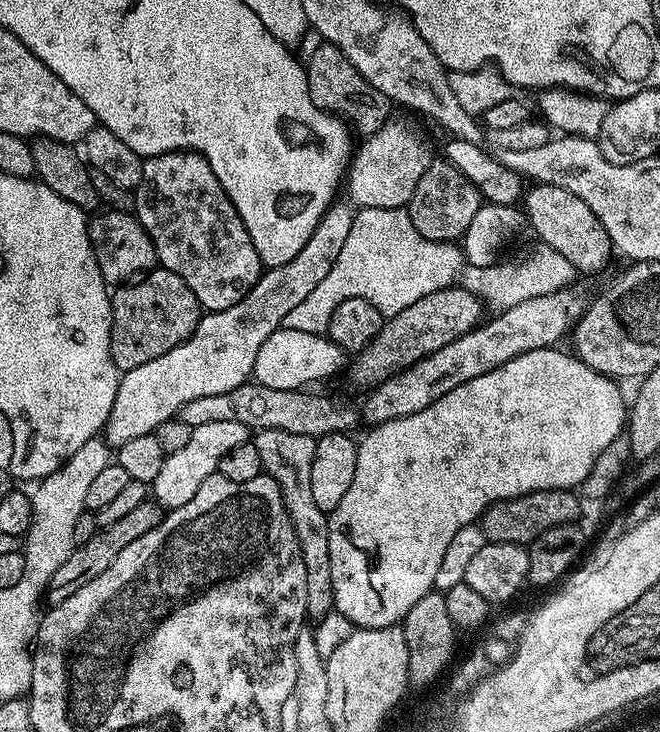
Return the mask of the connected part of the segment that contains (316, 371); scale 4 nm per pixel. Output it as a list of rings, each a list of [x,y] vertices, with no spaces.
[[[281,326],[259,346],[252,376],[255,383],[274,386],[274,390],[304,390],[312,386],[315,380],[324,380],[334,375],[340,367],[341,371],[346,364],[344,356],[345,349],[339,348],[327,335]]]

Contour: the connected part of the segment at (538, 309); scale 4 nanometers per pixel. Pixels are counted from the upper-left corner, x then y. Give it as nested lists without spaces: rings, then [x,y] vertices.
[[[572,286],[558,289],[554,293],[520,301],[504,312],[497,312],[492,316],[493,320],[485,319],[472,331],[462,334],[462,338],[446,342],[442,350],[422,358],[418,363],[382,381],[365,395],[368,397],[364,400],[364,408],[362,404],[363,423],[375,426],[390,422],[394,418],[409,416],[418,410],[424,410],[426,406],[442,398],[442,394],[450,394],[454,386],[462,386],[462,382],[470,382],[470,378],[478,378],[478,374],[486,374],[518,358],[518,354],[526,354],[535,348],[559,345],[559,340],[563,336],[565,339],[586,307],[586,300],[574,289]]]

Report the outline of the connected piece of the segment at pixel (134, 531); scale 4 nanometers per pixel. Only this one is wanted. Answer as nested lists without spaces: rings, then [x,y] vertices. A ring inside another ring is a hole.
[[[146,498],[138,506],[134,506],[134,510],[130,510],[128,514],[122,514],[122,518],[113,520],[104,526],[108,528],[101,527],[86,543],[75,545],[69,556],[62,562],[62,566],[58,566],[58,570],[54,570],[54,574],[50,578],[46,593],[47,603],[49,605],[61,604],[66,598],[70,598],[70,594],[74,594],[74,590],[78,590],[82,586],[86,586],[86,582],[98,578],[98,574],[102,574],[102,570],[106,570],[106,566],[110,566],[110,562],[114,562],[114,558],[122,549],[130,546],[130,542],[142,538],[142,534],[154,530],[154,526],[158,526],[161,519],[160,505],[156,503],[155,499]]]

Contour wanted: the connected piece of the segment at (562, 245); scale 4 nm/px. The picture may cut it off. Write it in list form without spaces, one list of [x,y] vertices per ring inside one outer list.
[[[533,183],[523,193],[522,211],[530,228],[532,224],[533,230],[541,236],[540,240],[558,254],[562,254],[577,273],[596,272],[614,256],[612,243],[602,222],[598,222],[598,218],[594,218],[594,210],[590,210],[590,206],[586,206],[586,202],[578,198],[578,194],[570,194],[570,190]]]

